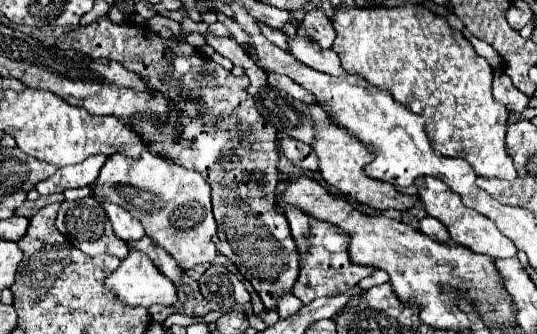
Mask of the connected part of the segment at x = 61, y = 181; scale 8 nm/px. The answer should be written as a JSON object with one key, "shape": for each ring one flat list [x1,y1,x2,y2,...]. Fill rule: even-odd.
{"shape":[[88,156,88,160,74,164,74,166,62,166,58,168,56,174,52,174,50,178,42,180,40,184,36,184,36,190,40,194,54,194,54,192,64,192,68,188,84,188,96,182,96,176,100,172,100,168,104,166,106,156]]}

